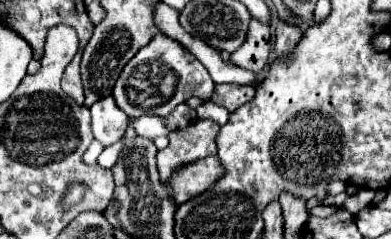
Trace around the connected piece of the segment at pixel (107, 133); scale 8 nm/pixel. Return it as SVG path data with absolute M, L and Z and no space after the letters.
M112 97L96 101L90 107L90 111L92 111L92 133L94 133L96 141L100 141L104 147L110 147L124 137L124 131L126 131L130 119L114 103Z

